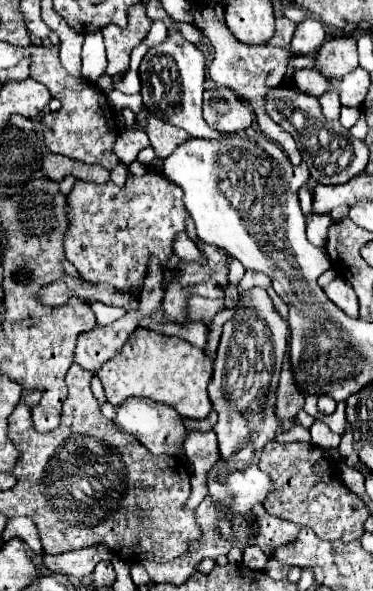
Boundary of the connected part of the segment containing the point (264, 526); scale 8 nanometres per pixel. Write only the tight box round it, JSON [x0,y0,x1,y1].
[252,504,298,554]

